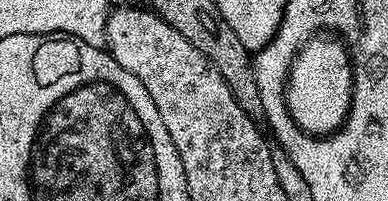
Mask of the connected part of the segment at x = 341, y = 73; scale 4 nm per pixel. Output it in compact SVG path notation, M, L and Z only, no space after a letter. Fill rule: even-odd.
M316 36L297 52L288 75L287 106L304 132L331 135L339 131L351 108L353 75L347 48L337 39Z

